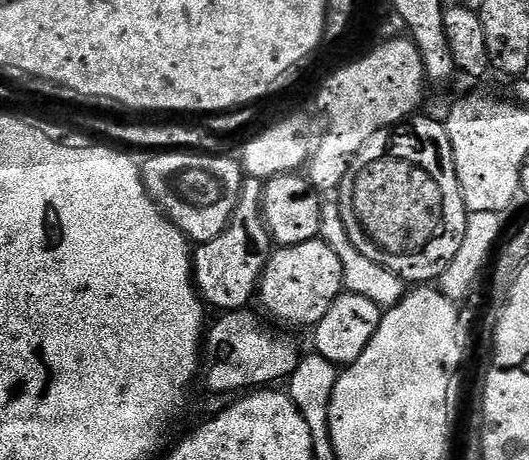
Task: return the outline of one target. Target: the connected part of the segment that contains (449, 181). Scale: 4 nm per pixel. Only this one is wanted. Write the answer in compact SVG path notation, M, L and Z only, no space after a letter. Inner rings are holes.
M414 114L375 137L376 143L386 143L385 148L389 151L386 156L369 160L370 149L366 147L359 150L359 154L350 162L339 189L343 226L347 226L347 238L351 238L355 250L371 258L371 262L384 264L387 270L399 274L401 280L413 286L425 286L430 282L440 281L443 270L451 266L455 254L459 254L459 246L463 246L463 234L467 234L470 214L459 186L451 138L445 125L440 119L432 120L429 116L421 115ZM381 188L385 188L389 195L389 205L382 212ZM381 232L385 232L386 245L381 244Z

